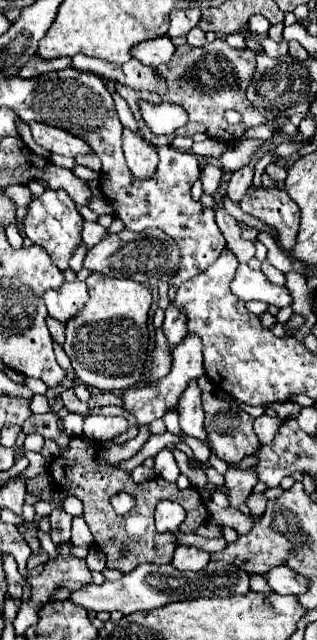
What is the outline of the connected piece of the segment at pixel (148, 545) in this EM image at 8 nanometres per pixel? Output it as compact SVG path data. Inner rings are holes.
M76 436L70 438L68 446L60 450L60 454L50 462L48 468L54 484L66 494L76 496L84 504L84 520L94 536L94 544L106 554L108 568L116 568L122 572L132 572L140 564L170 564L172 554L176 550L176 536L174 534L158 534L154 526L154 510L160 500L174 500L186 510L186 520L180 524L180 532L194 532L200 524L208 520L208 510L202 502L202 496L196 488L178 490L176 484L166 482L162 476L154 476L142 484L136 484L130 472L120 470L118 466L106 464L102 446L90 436ZM118 492L128 492L136 498L136 506L128 514L132 522L124 526L124 516L118 516L112 506L110 498Z

